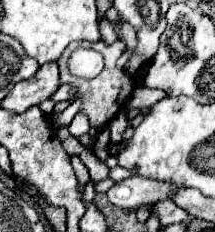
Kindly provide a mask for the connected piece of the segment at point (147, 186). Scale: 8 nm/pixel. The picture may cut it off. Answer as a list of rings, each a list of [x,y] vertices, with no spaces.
[[[129,177],[125,181],[115,183],[109,191],[107,197],[115,207],[123,209],[137,209],[137,207],[147,207],[157,201],[169,199],[179,187],[173,183],[157,181],[157,179],[145,179],[145,177]]]

